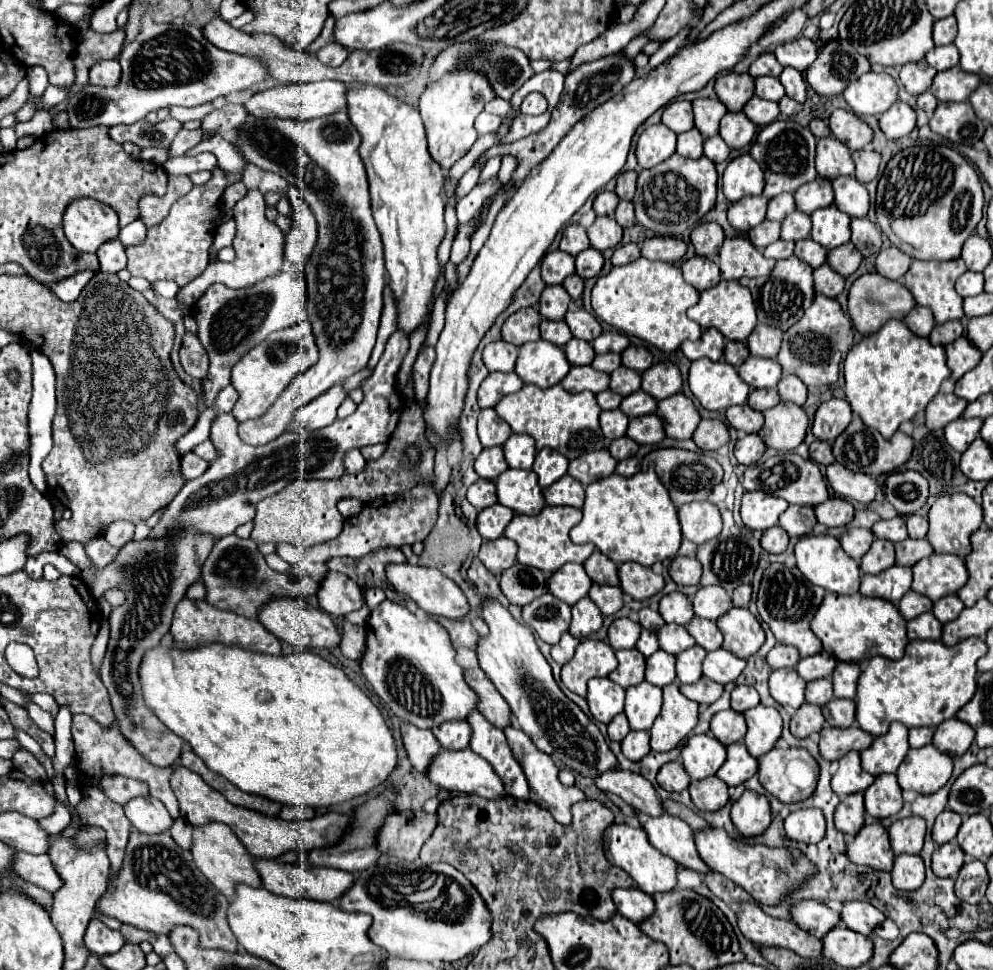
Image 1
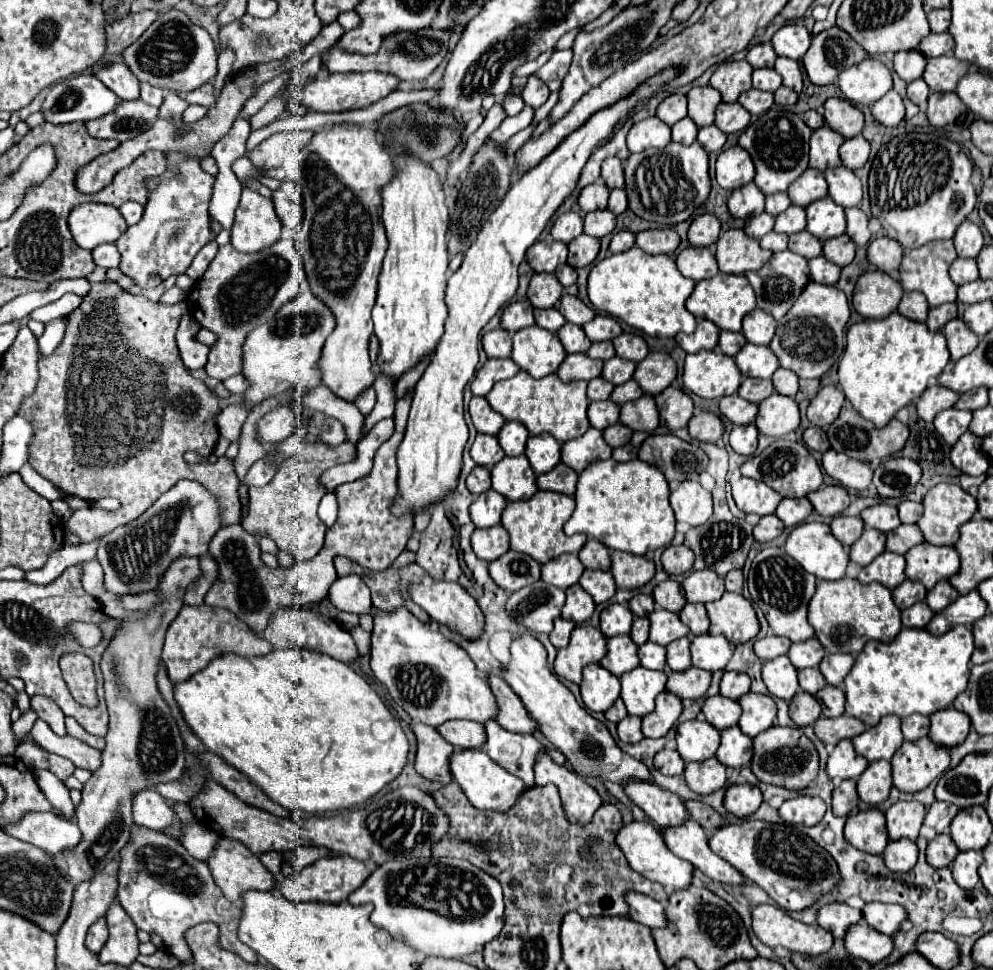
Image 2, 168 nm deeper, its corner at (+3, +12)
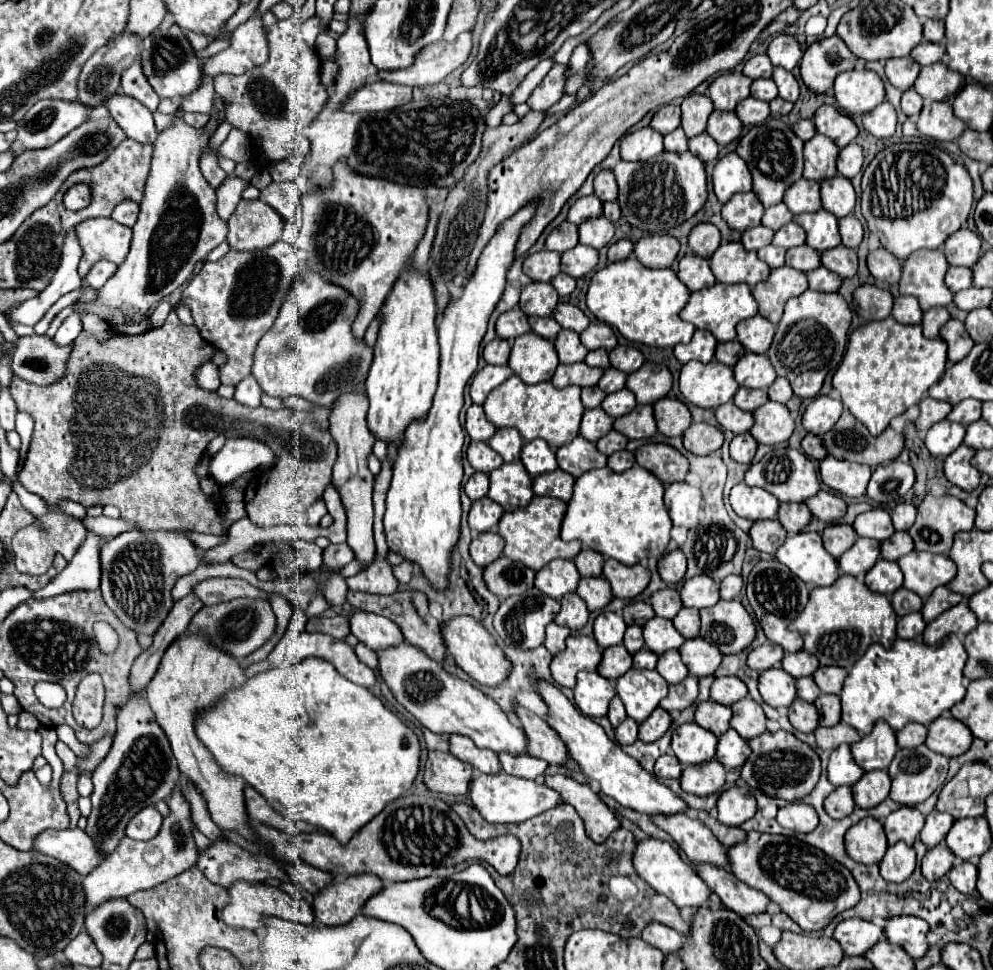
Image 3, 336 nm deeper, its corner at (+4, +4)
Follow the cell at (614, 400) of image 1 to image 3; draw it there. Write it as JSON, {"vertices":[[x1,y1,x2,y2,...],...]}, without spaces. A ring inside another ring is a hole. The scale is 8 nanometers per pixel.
{"vertices":[[585,387,583,393,581,393,581,401,587,409,593,409,593,407,599,407,601,401,605,399,605,391,601,391,599,387]]}

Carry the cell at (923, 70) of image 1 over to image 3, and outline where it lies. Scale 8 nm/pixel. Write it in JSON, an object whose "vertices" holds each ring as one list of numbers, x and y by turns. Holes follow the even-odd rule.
{"vertices":[[901,57,901,59,889,59,885,65,885,75,891,81,893,87,905,91,909,87,913,87,917,75,919,75,921,67,919,63,915,63,911,57]]}

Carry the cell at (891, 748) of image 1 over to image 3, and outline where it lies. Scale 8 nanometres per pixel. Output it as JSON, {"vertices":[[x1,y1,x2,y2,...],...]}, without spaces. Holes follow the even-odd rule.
{"vertices":[[877,721,869,735,865,735,861,741,851,745,853,759,865,771,887,769,889,763,893,761,897,749,899,749,899,745,895,739,895,731,885,721]]}

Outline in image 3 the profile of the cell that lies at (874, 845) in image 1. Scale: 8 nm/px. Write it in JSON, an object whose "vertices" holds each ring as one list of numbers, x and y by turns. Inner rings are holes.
{"vertices":[[873,817,861,819,845,833,845,849,849,857,863,865,879,863,887,851,887,837,883,825]]}

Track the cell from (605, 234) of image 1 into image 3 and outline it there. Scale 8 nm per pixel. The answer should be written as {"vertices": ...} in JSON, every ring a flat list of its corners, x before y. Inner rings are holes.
{"vertices":[[605,217,587,219,585,223,579,225,579,243,601,249,611,241,613,233,615,233,615,225,609,219]]}

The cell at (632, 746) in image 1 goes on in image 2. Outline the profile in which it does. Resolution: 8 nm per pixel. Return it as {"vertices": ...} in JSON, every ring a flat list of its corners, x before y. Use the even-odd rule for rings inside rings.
{"vertices":[[626,717,618,723,618,737,620,741,624,743,638,743,644,735,642,735,642,729,640,729,640,717]]}

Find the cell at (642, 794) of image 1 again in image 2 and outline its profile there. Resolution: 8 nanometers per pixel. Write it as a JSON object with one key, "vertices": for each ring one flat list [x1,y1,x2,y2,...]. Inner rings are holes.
{"vertices":[[626,783,624,791,658,827,678,827,688,819,684,801,658,785]]}

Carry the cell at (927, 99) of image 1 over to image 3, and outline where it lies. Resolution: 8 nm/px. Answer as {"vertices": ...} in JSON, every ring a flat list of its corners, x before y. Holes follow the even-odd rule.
{"vertices":[[911,87,903,93,901,97,901,111,907,115,907,117,917,117,921,113,921,107,923,107,923,99,921,95,917,95,917,91]]}

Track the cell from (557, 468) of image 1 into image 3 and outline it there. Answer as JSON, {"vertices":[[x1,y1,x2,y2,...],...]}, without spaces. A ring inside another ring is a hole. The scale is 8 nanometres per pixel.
{"vertices":[[533,439,533,441,525,443,521,449,521,461,533,479,537,475,557,469,555,453,551,451,551,447,543,439]]}

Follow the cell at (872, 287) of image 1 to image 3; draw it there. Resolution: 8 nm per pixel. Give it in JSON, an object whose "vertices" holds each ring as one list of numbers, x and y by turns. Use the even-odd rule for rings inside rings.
{"vertices":[[859,285,853,293,853,301,863,321,885,319,893,309,893,295,877,285]]}

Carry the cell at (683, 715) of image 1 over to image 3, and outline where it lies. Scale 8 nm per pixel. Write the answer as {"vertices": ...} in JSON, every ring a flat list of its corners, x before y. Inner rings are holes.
{"vertices":[[657,707,641,725,639,725,639,739,645,743,653,743,657,739,661,739,661,735,667,733,667,729,671,727,671,715,669,711,665,711,663,707]]}

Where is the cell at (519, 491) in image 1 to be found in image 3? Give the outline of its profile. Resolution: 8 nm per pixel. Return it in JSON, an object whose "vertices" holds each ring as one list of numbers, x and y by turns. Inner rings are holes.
{"vertices":[[503,463,499,469,489,473,491,487,489,487,489,499,497,501,505,511,515,511,525,507,531,497,531,477,525,471,523,463]]}

